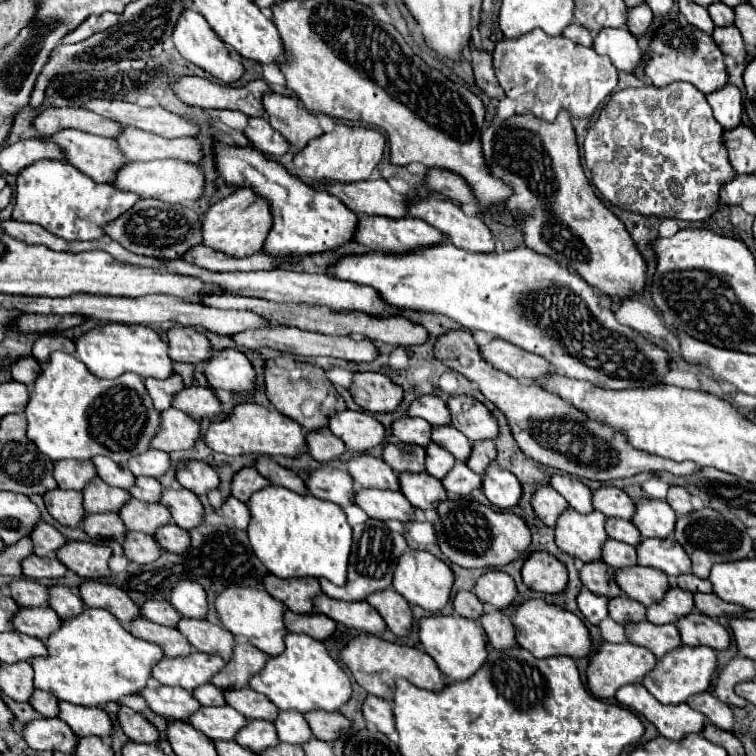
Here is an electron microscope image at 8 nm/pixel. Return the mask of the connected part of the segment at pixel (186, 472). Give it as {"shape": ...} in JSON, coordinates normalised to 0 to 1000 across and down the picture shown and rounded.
{"shape":[[[262,610],[235,612],[233,634],[235,634],[235,639],[241,644],[251,647],[259,655],[270,655],[275,647],[286,647],[288,644],[286,623],[280,623],[278,615],[262,612]]]}

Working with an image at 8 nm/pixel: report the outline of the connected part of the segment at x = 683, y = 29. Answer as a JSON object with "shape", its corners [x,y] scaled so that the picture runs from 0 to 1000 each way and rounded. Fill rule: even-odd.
{"shape":[[[878,25],[878,30],[865,30],[862,33],[862,44],[860,44],[860,78],[852,78],[852,97],[854,102],[862,107],[862,112],[868,115],[878,115],[886,112],[892,107],[910,107],[915,110],[923,120],[929,123],[942,123],[952,115],[958,115],[963,110],[963,97],[960,97],[960,86],[958,86],[958,73],[950,65],[950,60],[944,57],[944,52],[939,46],[934,46],[926,38],[918,38],[913,30],[899,30],[894,25]],[[897,49],[905,52],[905,62],[902,65],[892,65],[884,52]]]}

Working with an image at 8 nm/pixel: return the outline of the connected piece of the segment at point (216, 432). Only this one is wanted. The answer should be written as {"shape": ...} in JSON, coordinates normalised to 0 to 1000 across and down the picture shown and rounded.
{"shape":[[[325,530],[307,541],[307,546],[299,554],[283,554],[278,565],[270,573],[272,589],[296,602],[378,602],[392,604],[397,602],[397,591],[402,591],[402,570],[394,560],[389,560],[384,552],[368,546],[365,541],[354,541],[349,536]]]}

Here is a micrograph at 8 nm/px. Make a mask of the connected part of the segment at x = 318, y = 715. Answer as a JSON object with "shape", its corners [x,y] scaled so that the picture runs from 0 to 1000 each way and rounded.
{"shape":[[[407,940],[402,943],[402,951],[415,967],[415,975],[423,980],[442,980],[447,970],[463,959],[463,954],[455,946],[434,940]]]}

